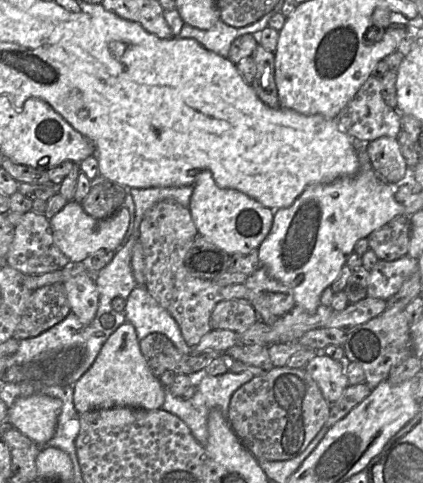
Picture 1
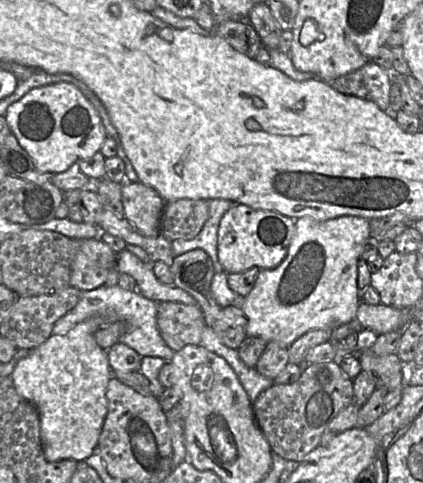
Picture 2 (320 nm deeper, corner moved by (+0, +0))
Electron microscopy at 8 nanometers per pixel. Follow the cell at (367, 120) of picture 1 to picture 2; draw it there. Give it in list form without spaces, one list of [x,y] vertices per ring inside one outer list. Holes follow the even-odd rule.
[[[370,61],[361,68],[328,81],[340,93],[374,102],[382,111],[390,112],[390,88],[393,73]]]

